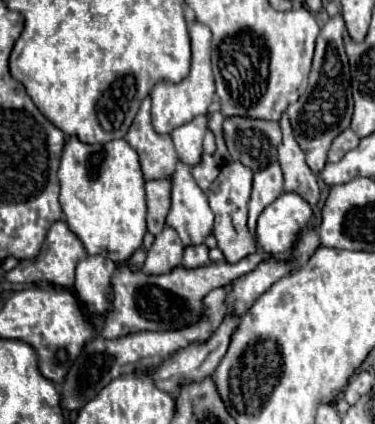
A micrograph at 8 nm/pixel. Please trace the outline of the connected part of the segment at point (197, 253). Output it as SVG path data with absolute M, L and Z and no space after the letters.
M196 245L196 247L186 247L184 249L182 267L204 267L206 263L212 263L210 257L208 257L208 247L206 245Z

